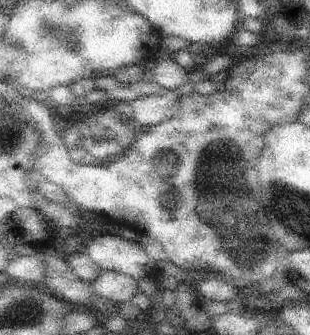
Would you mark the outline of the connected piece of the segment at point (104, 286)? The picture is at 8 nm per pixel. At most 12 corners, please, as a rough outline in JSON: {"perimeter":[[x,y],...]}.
{"perimeter":[[101,271],[97,295],[120,305],[141,292],[134,278]]}

